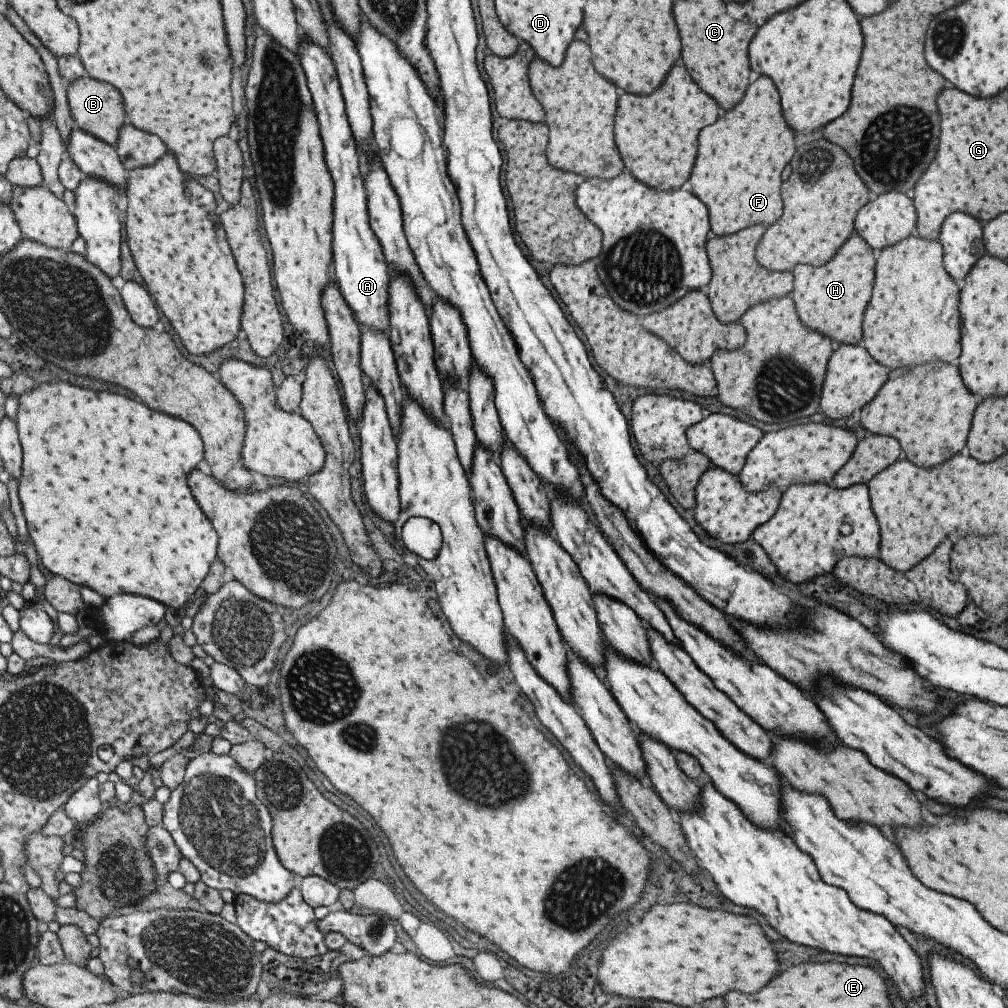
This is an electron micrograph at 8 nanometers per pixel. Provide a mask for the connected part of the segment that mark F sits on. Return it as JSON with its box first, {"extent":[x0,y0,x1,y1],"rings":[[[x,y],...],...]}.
{"extent":[689,76,793,234],"rings":[[[759,76],[745,90],[743,100],[715,124],[703,128],[697,140],[697,158],[689,176],[695,194],[709,212],[710,232],[735,234],[753,224],[773,224],[781,216],[779,174],[793,156],[793,134],[785,126],[773,82]]]}

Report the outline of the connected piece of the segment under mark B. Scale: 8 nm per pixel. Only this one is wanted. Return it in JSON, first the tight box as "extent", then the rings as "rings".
{"extent":[66,76,126,147],"rings":[[[87,76],[68,82],[66,99],[78,128],[113,147],[118,137],[119,127],[126,122],[121,93],[111,84]]]}

